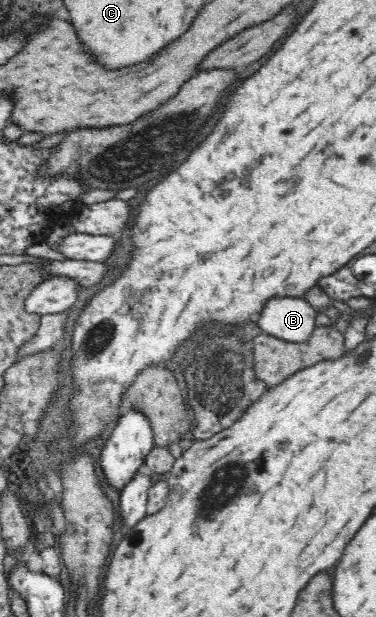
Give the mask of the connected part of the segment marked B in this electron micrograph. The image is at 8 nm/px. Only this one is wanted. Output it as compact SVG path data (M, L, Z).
M273 298L259 318L259 327L278 340L303 344L310 340L315 330L318 313L306 299Z

